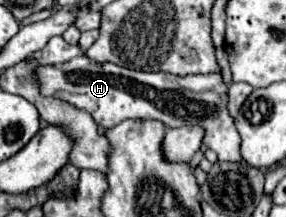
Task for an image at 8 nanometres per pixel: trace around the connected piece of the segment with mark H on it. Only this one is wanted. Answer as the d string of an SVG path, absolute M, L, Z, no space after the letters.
M84 54L64 64L36 66L36 76L42 96L52 96L86 110L96 120L100 134L122 120L160 120L166 128L196 124L204 128L202 144L214 150L220 162L242 160L240 134L228 112L228 84L222 80L222 72L172 76L168 72L142 72L110 62L94 62Z

